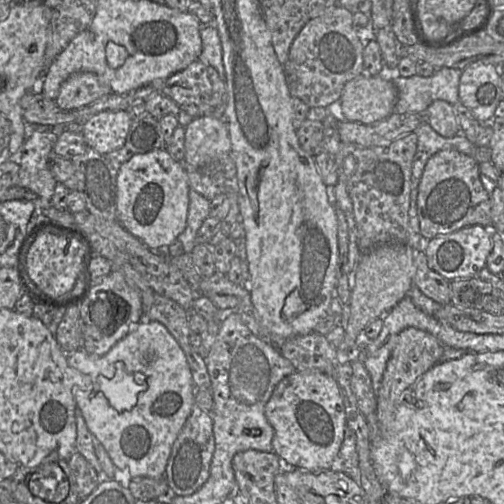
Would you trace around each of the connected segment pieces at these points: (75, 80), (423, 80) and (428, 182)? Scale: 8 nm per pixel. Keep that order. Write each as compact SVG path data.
M77 72L70 75L61 84L55 103L63 110L72 110L85 106L109 93L113 92L96 74Z
M440 68L429 77L413 75L402 77L395 71L391 80L397 89L397 101L393 113L424 114L429 105L438 99L455 104L459 99L462 70Z
M447 148L426 163L418 188L417 212L423 237L432 239L463 227L480 224L491 231L491 195L480 179L479 163L470 155Z

